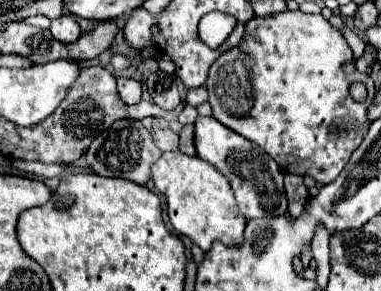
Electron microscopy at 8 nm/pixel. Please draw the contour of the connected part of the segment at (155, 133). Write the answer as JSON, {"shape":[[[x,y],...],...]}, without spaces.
{"shape":[[[152,127],[150,135],[152,135],[152,139],[160,151],[176,151],[178,149],[178,133],[174,133],[170,129]]]}

